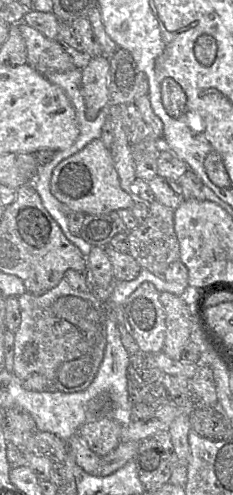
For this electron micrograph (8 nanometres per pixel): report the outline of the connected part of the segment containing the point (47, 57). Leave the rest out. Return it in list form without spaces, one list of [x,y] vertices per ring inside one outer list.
[[[25,23],[18,25],[26,44],[27,64],[40,74],[66,72],[77,68],[56,40],[50,40]]]

